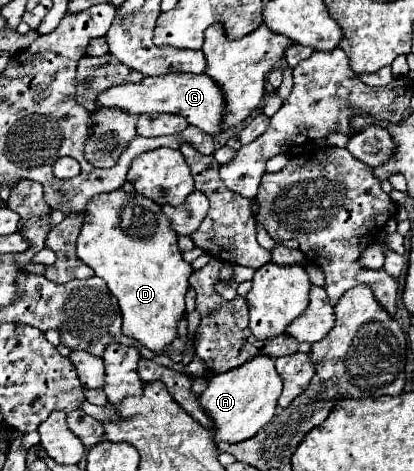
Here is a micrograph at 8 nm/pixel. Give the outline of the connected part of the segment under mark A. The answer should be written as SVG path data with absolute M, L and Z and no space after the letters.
M256 357L248 361L248 365L240 365L240 369L214 375L208 389L200 395L200 405L212 419L214 441L232 445L254 437L266 423L272 421L280 393L282 381L270 357Z

